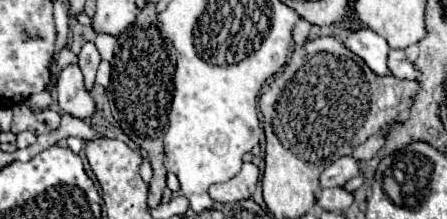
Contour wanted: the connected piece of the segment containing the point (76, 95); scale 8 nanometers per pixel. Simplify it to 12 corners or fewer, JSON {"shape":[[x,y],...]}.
{"shape":[[77,64],[67,66],[55,84],[59,106],[75,118],[95,112]]}

